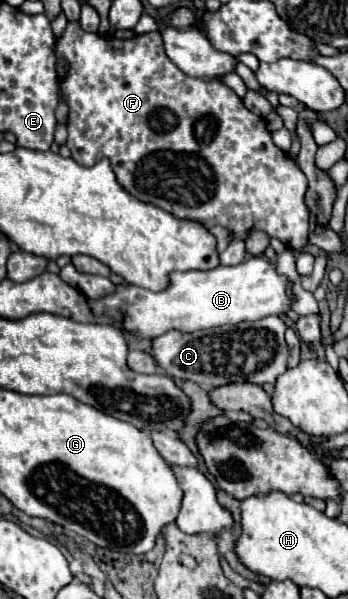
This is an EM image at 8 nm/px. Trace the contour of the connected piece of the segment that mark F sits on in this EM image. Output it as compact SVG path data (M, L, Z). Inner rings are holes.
M68 22L66 30L62 36L56 38L54 44L54 52L56 58L66 60L68 68L66 74L60 78L60 100L68 104L68 142L66 146L72 152L72 158L82 164L82 166L90 166L92 162L98 162L102 158L108 158L112 164L112 170L116 172L118 182L138 200L142 202L150 202L156 204L158 208L174 214L176 218L188 218L188 220L200 220L206 226L226 226L232 230L234 238L246 238L250 230L258 228L264 230L270 238L278 238L282 240L288 248L300 250L302 246L306 246L306 238L308 238L308 216L310 210L306 208L306 192L308 192L308 184L306 184L306 174L298 168L298 164L284 152L280 150L274 142L272 142L272 134L266 130L266 122L264 118L252 114L248 108L244 108L242 100L236 96L234 90L230 90L224 82L220 80L200 80L200 78L190 78L186 76L164 52L162 48L162 36L160 32L148 32L148 34L140 34L134 36L130 40L118 40L118 38L106 38L94 32L84 32L80 28L78 22Z

